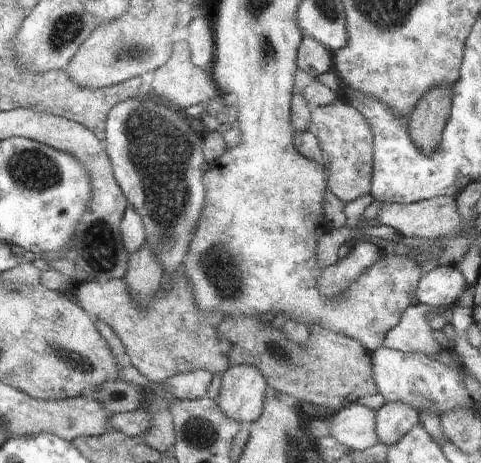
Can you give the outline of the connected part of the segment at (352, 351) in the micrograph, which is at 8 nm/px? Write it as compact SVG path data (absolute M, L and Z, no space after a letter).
M228 316L217 327L218 333L231 345L231 365L254 366L264 376L267 385L278 394L286 393L296 397L300 405L321 405L329 410L340 410L350 395L362 399L379 393L373 380L373 365L370 353L362 344L344 334L339 334L322 326L310 326L310 344L299 346L292 341L282 328L264 324L258 316Z

